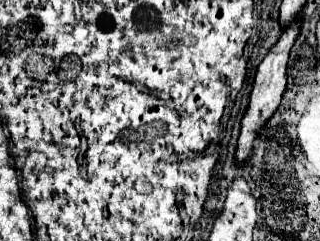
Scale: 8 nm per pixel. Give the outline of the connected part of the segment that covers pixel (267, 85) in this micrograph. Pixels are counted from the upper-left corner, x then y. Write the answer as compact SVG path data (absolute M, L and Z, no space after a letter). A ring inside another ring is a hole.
M300 17L298 21L294 21L294 27L290 29L282 29L276 45L270 49L270 53L262 59L262 63L258 65L258 71L256 71L256 79L254 79L254 87L252 87L252 93L250 93L250 105L248 105L248 111L242 119L242 131L240 131L240 139L238 139L238 161L246 161L252 153L252 143L256 141L260 129L264 127L264 123L272 117L272 113L276 111L276 107L280 105L280 99L282 99L282 93L286 89L286 65L288 65L288 57L290 57L290 49L300 33Z

